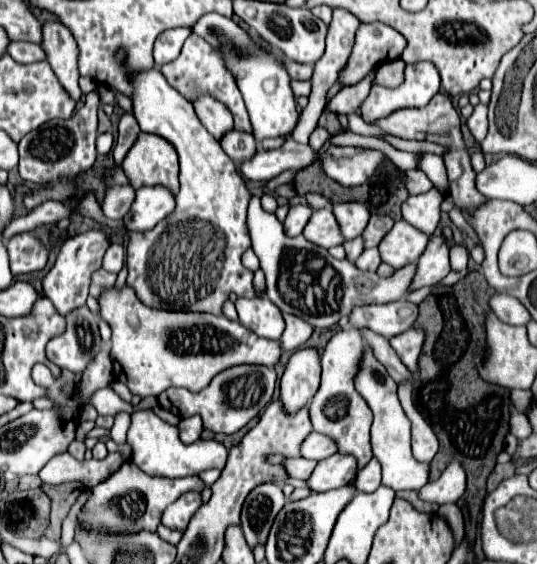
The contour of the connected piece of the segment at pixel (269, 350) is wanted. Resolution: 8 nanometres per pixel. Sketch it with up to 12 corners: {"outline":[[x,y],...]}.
{"outline":[[106,288],[114,380],[134,396],[200,392],[236,364],[274,366],[276,340]]}

